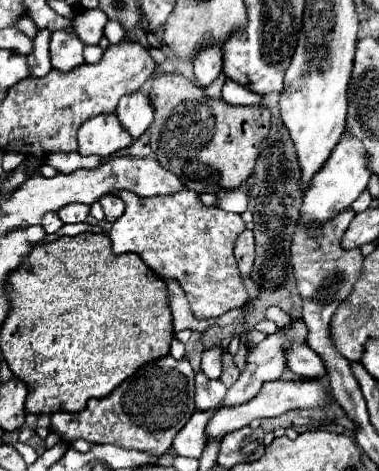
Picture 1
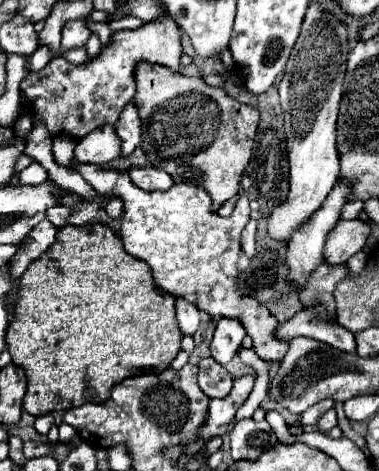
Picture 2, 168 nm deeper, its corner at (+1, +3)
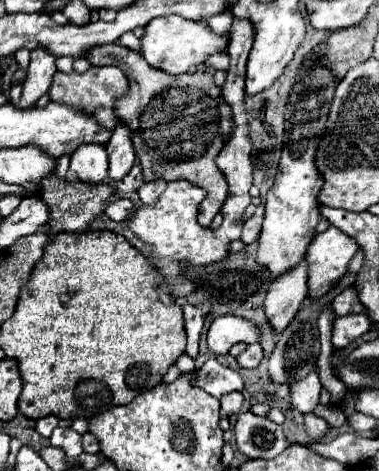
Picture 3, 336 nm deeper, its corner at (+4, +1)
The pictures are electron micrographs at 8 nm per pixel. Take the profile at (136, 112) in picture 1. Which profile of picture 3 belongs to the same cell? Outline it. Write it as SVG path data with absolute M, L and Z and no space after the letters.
M117 124L113 130L111 140L107 142L107 154L109 154L109 178L121 180L135 162L135 150L131 142L131 128L125 124Z

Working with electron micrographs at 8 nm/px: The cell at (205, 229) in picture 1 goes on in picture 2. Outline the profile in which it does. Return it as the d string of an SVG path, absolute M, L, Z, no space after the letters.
M74 164L74 170L78 170L98 194L114 194L122 198L124 214L120 238L126 252L150 266L156 286L176 298L188 300L210 316L228 316L240 320L248 330L248 336L254 340L256 348L252 350L258 358L266 362L278 362L284 358L288 344L272 336L272 330L278 326L276 318L258 300L242 296L236 286L240 234L250 220L246 194L240 194L234 212L228 218L222 218L210 212L212 200L208 192L189 182L175 183L166 192L144 192L130 182L128 174L116 170L100 170L94 164Z

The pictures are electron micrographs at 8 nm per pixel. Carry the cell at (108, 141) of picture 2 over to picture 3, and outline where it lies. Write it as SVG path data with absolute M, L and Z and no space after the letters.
M81 144L71 154L71 170L81 182L103 182L107 178L109 162L103 144Z

